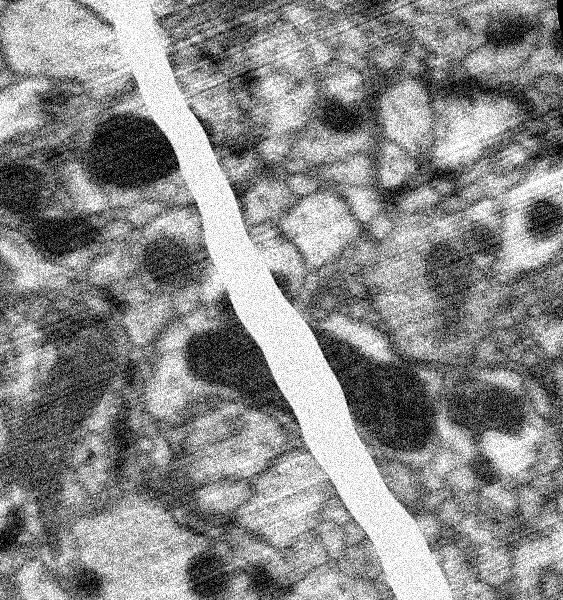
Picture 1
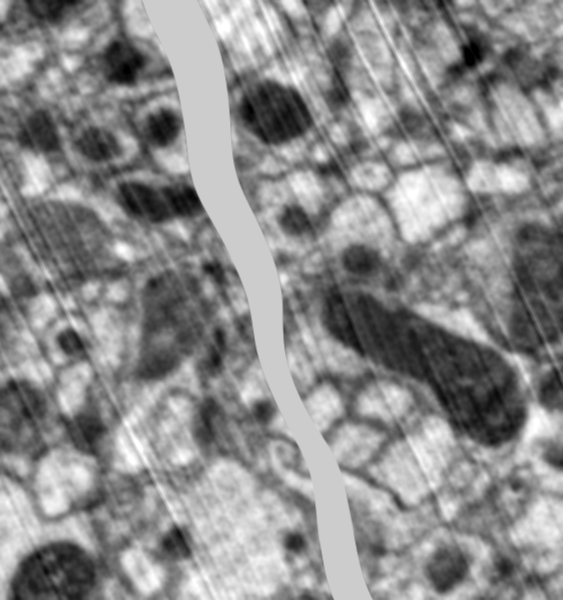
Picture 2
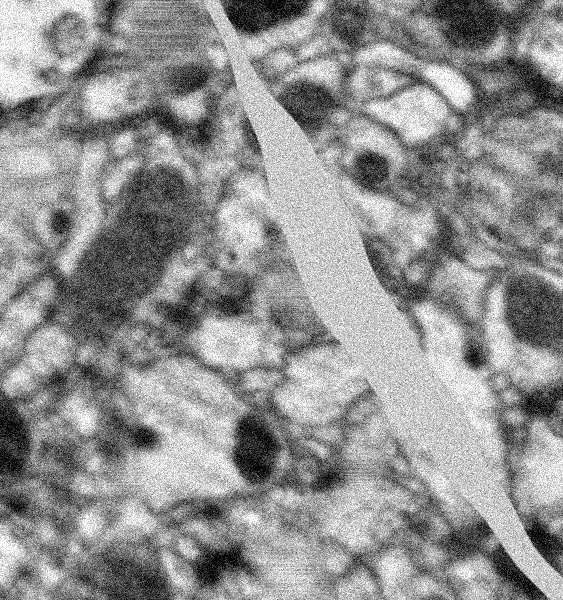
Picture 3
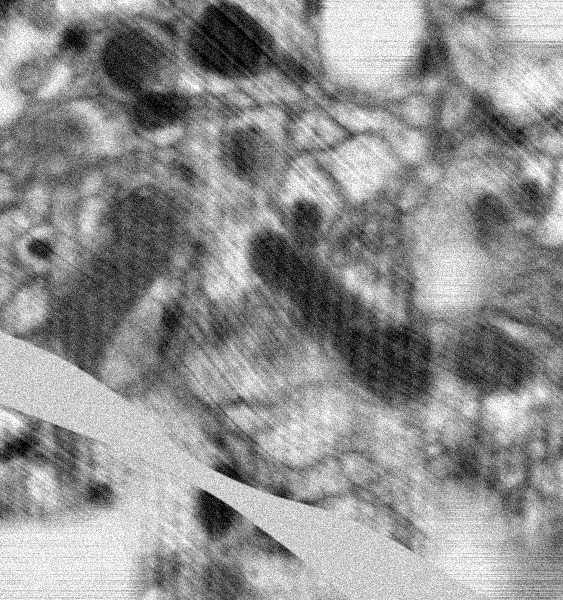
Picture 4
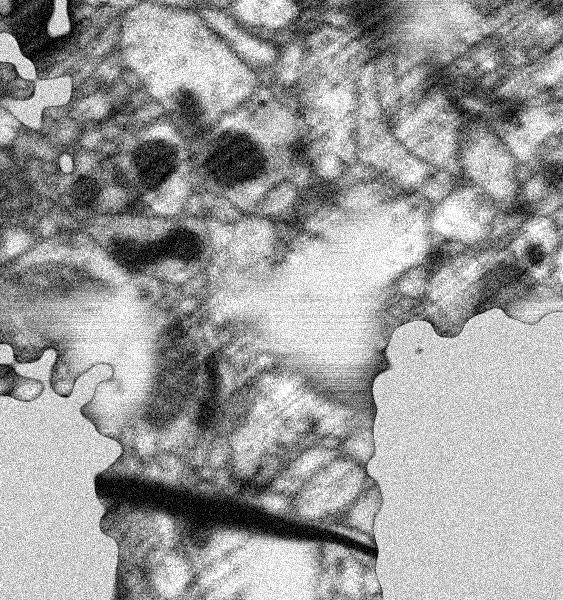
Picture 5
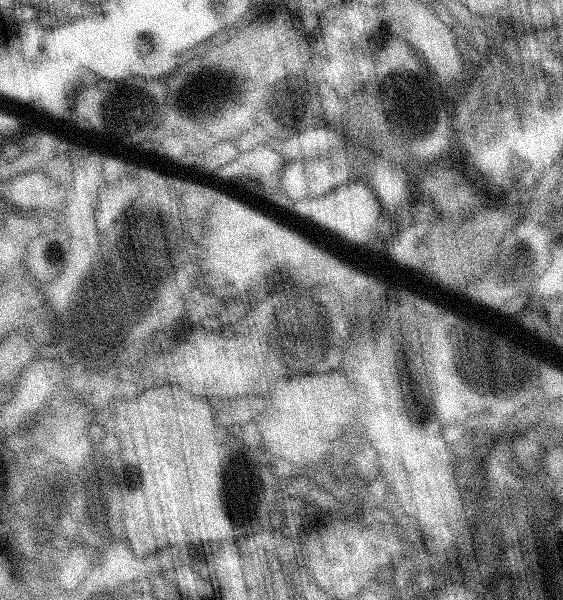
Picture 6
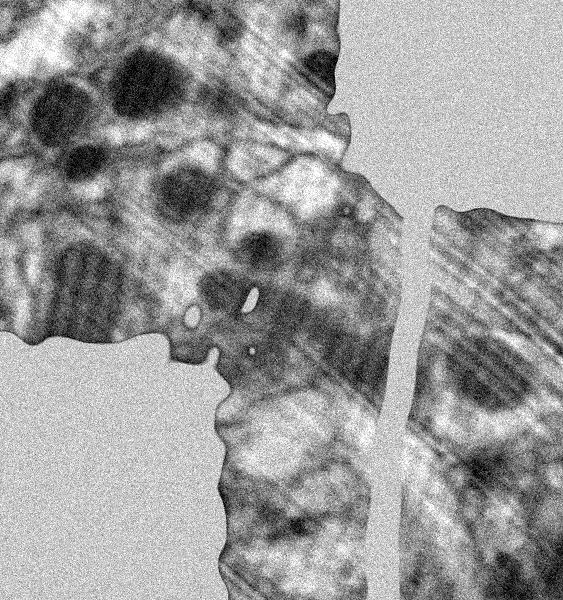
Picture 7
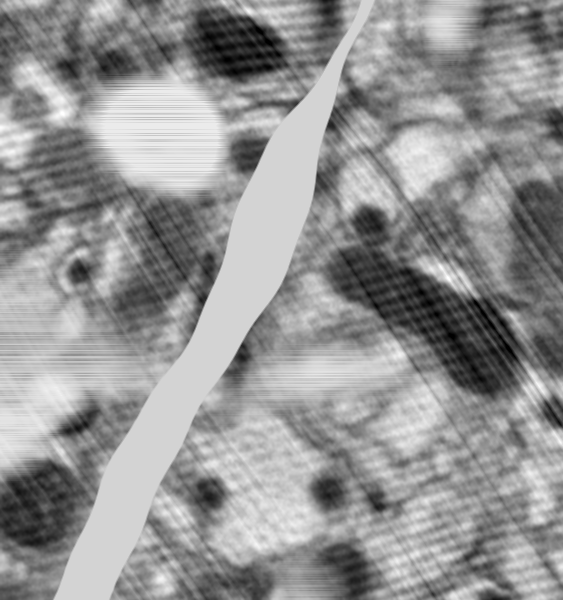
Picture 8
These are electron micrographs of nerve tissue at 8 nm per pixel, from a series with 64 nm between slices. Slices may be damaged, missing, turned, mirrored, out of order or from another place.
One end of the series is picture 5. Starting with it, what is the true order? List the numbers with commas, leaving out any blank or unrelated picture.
5, 2, 8, 1, 4, 7, 3, 6

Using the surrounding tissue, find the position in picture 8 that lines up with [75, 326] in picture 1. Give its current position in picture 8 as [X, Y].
[160, 220]

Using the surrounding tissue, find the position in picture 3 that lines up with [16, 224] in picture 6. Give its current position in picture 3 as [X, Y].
[20, 193]

